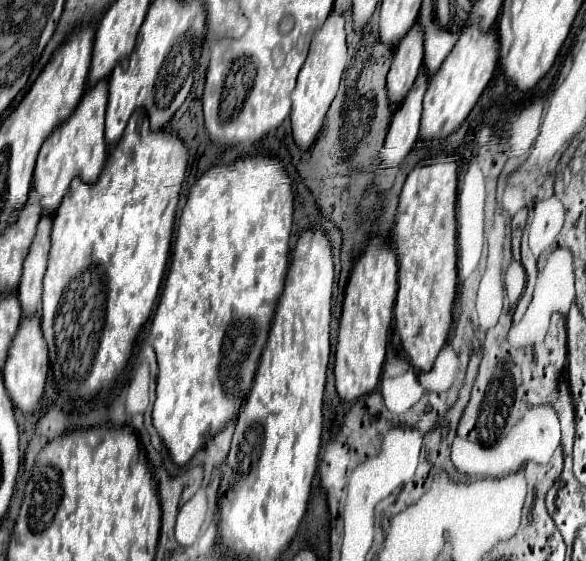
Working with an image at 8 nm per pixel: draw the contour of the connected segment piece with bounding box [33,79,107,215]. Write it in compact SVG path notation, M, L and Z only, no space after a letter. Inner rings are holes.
M97 81L95 85L87 87L81 101L77 103L75 111L67 121L63 121L43 143L35 173L33 173L33 189L41 197L43 211L53 215L69 189L73 177L81 177L87 183L95 183L103 163L107 159L107 143L103 137L103 123L105 123L105 109L107 109L107 81Z

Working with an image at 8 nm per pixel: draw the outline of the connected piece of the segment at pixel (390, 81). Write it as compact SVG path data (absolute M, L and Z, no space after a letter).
M415 23L395 47L393 65L387 75L387 91L393 107L397 107L403 101L421 67L423 67L423 31L419 29L419 23Z

